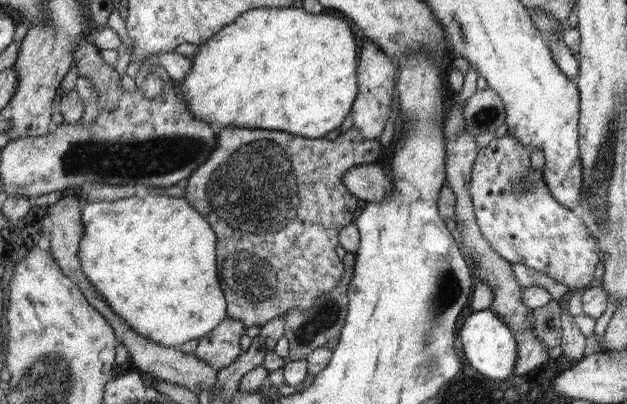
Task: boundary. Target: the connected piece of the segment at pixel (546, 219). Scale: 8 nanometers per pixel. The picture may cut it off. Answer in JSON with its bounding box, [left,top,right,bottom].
[470,133,601,292]

